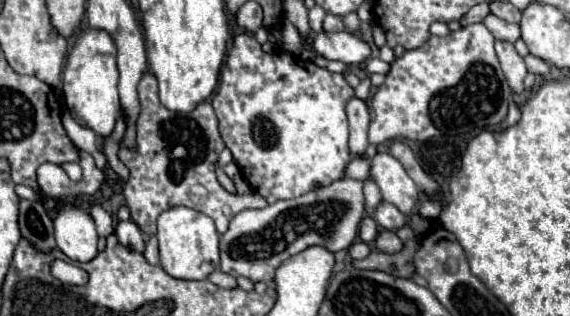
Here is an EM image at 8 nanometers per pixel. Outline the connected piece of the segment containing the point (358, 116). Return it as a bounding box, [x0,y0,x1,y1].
[345,97,371,155]

